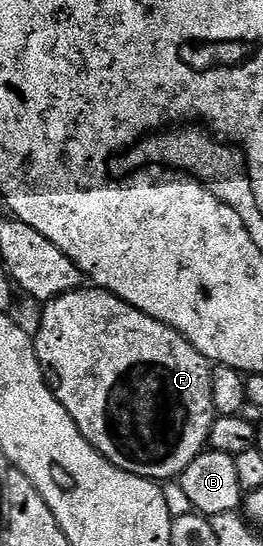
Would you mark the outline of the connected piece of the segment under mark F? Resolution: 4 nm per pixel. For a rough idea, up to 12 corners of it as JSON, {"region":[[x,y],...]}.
{"region":[[105,289],[36,354],[81,435],[164,483],[205,452],[213,366]]}

